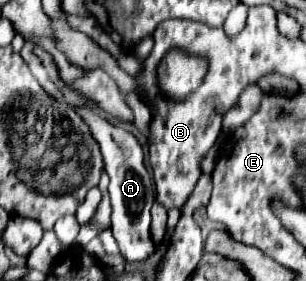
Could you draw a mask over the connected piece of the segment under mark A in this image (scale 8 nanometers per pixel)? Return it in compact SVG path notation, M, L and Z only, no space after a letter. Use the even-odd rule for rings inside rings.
M82 108L80 114L88 122L94 140L100 146L104 156L104 170L110 176L110 204L112 204L112 234L118 242L120 254L126 262L142 262L154 252L154 242L150 236L150 208L154 202L152 178L144 166L144 156L138 140L126 132L124 128L116 128L108 120L104 120L98 112Z

